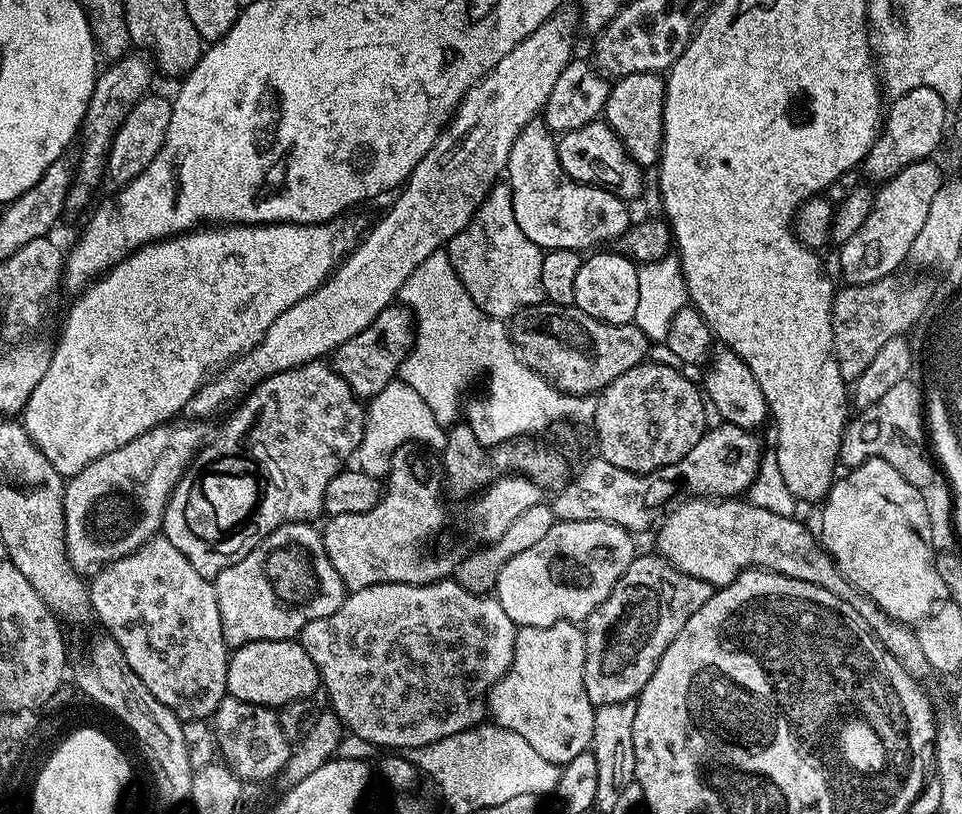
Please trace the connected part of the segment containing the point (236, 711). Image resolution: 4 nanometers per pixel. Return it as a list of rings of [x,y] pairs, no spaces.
[[[224,695],[216,712],[211,715],[210,723],[216,733],[216,747],[223,763],[239,780],[249,785],[279,777],[293,754],[293,745],[286,734],[282,734],[282,726],[278,726],[278,711],[275,708]]]

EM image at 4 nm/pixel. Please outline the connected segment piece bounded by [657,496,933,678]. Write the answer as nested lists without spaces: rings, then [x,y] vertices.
[[[689,497],[679,504],[682,505],[675,505],[665,515],[657,531],[657,551],[675,568],[692,577],[702,578],[713,588],[729,585],[730,582],[736,581],[741,573],[751,568],[764,568],[786,577],[822,586],[857,610],[868,628],[886,646],[886,650],[890,650],[890,654],[898,658],[898,666],[902,666],[906,674],[917,678],[933,675],[915,629],[893,621],[868,596],[857,591],[840,574],[817,535],[798,522],[799,519],[773,514],[770,510],[754,506],[742,498]]]

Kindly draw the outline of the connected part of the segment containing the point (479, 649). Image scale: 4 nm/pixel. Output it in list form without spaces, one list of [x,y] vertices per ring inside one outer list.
[[[449,578],[438,580],[435,584],[375,584],[349,591],[342,606],[338,606],[334,614],[306,625],[299,634],[298,642],[304,647],[306,654],[310,654],[316,669],[322,670],[322,688],[328,691],[328,696],[332,699],[331,711],[336,713],[349,733],[352,731],[358,739],[365,740],[368,744],[377,744],[382,748],[380,750],[407,750],[450,738],[450,734],[475,728],[485,719],[488,691],[507,674],[512,665],[517,631],[518,625],[508,617],[506,610],[502,610],[495,595],[471,592],[455,579]]]

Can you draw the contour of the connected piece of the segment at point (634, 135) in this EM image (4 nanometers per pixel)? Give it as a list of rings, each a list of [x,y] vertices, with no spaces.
[[[658,72],[626,74],[609,87],[604,103],[603,119],[616,131],[630,158],[645,170],[660,162],[660,147],[664,141],[665,83],[665,77]]]

